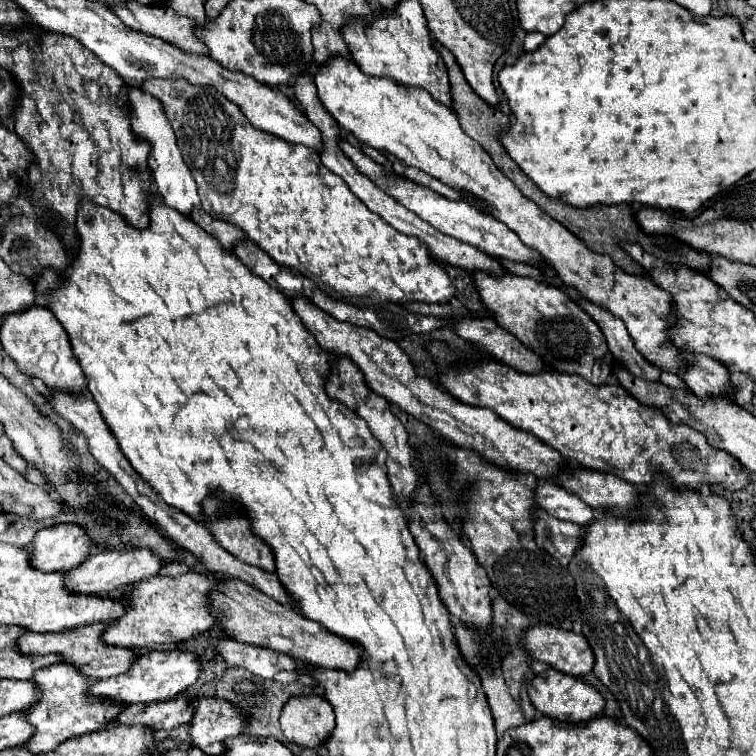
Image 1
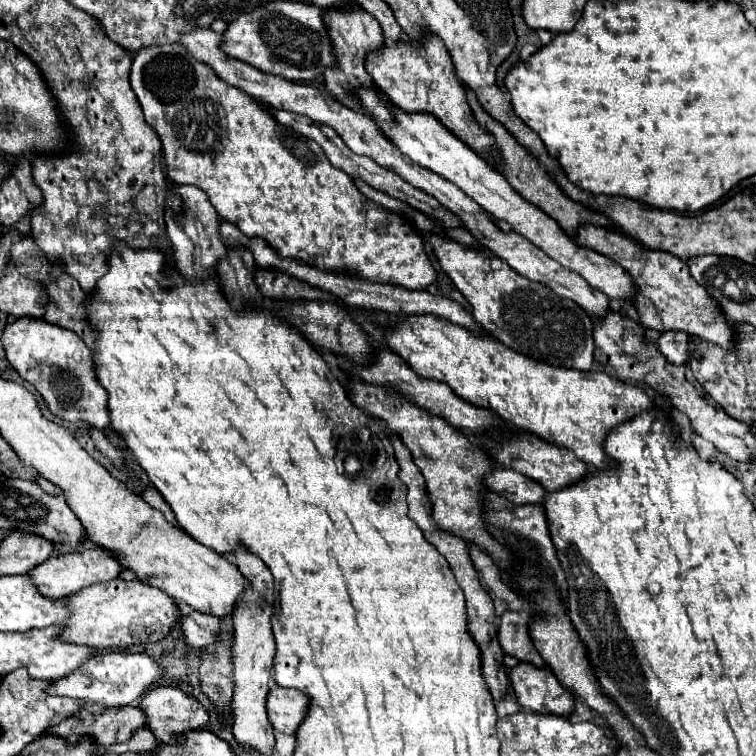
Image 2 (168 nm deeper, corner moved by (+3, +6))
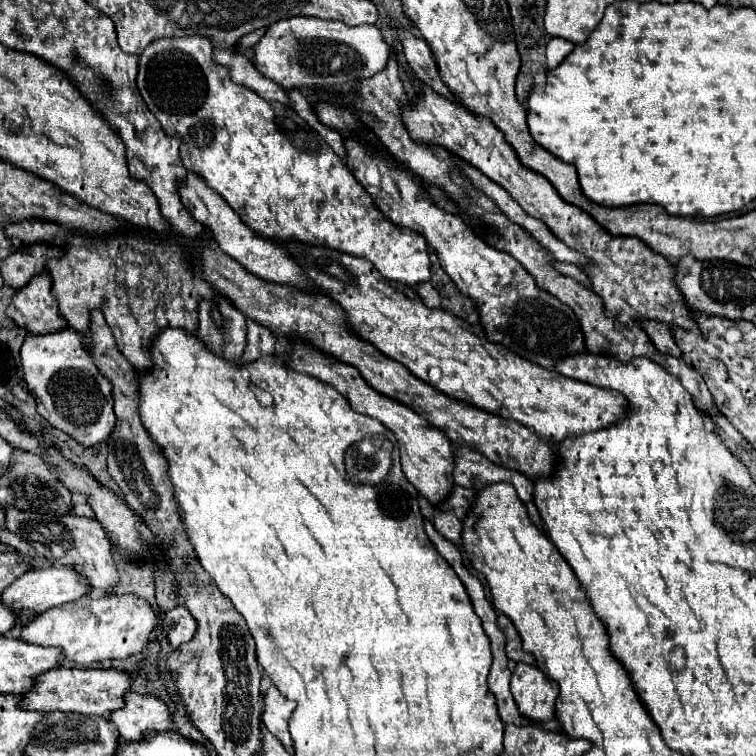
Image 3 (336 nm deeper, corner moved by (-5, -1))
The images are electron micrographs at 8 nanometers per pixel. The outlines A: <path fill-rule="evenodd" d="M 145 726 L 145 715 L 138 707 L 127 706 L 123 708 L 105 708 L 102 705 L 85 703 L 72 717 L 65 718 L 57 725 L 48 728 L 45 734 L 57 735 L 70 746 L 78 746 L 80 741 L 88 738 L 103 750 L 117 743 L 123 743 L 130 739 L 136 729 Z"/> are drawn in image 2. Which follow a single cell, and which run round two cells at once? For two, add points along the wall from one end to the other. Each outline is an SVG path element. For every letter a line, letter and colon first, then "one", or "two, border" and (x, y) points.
A: one

